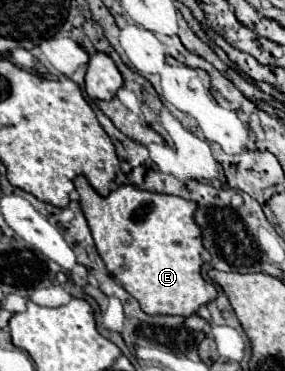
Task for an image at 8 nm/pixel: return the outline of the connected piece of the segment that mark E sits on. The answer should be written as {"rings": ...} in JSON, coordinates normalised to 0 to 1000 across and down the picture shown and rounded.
{"rings":[[[267,474],[260,501],[281,523],[288,571],[323,620],[351,695],[365,701],[400,755],[428,765],[428,776],[491,814],[491,830],[512,846],[674,852],[702,825],[758,803],[765,787],[751,765],[709,749],[709,712],[737,706],[744,690],[709,658],[709,615],[681,593],[681,571],[695,561],[688,544],[632,534],[632,528],[519,518],[456,496],[414,501],[379,528],[351,528],[295,474]]]}

